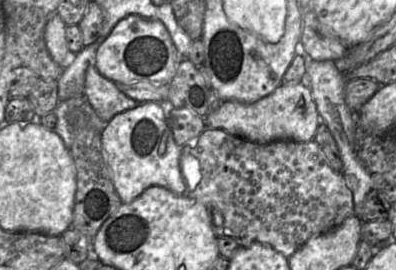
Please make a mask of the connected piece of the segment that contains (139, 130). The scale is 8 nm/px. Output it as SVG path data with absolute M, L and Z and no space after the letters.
M142 102L135 108L116 114L106 123L101 133L101 143L111 179L123 203L131 203L152 186L165 187L178 195L187 194L188 185L181 170L182 148L176 144L168 118L159 103Z

